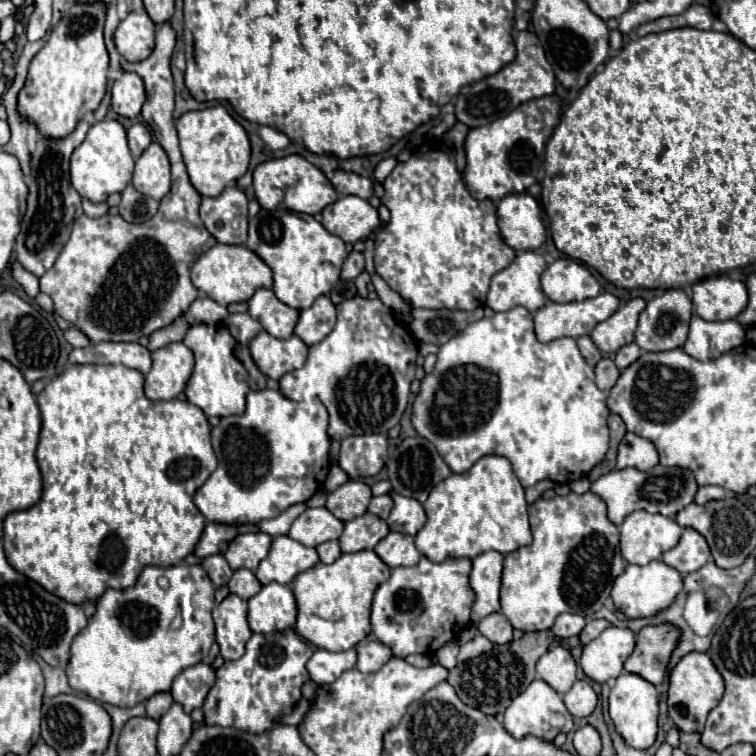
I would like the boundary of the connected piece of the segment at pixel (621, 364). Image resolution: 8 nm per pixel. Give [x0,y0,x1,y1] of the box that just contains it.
[615,343,641,371]

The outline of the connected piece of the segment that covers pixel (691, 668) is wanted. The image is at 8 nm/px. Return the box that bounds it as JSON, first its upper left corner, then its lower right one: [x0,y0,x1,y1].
[669,653,723,733]

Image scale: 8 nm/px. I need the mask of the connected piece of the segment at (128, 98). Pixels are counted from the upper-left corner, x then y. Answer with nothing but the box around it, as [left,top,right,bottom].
[113,73,145,119]

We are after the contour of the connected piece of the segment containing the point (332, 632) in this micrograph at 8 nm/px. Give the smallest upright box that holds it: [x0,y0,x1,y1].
[291,551,391,651]

